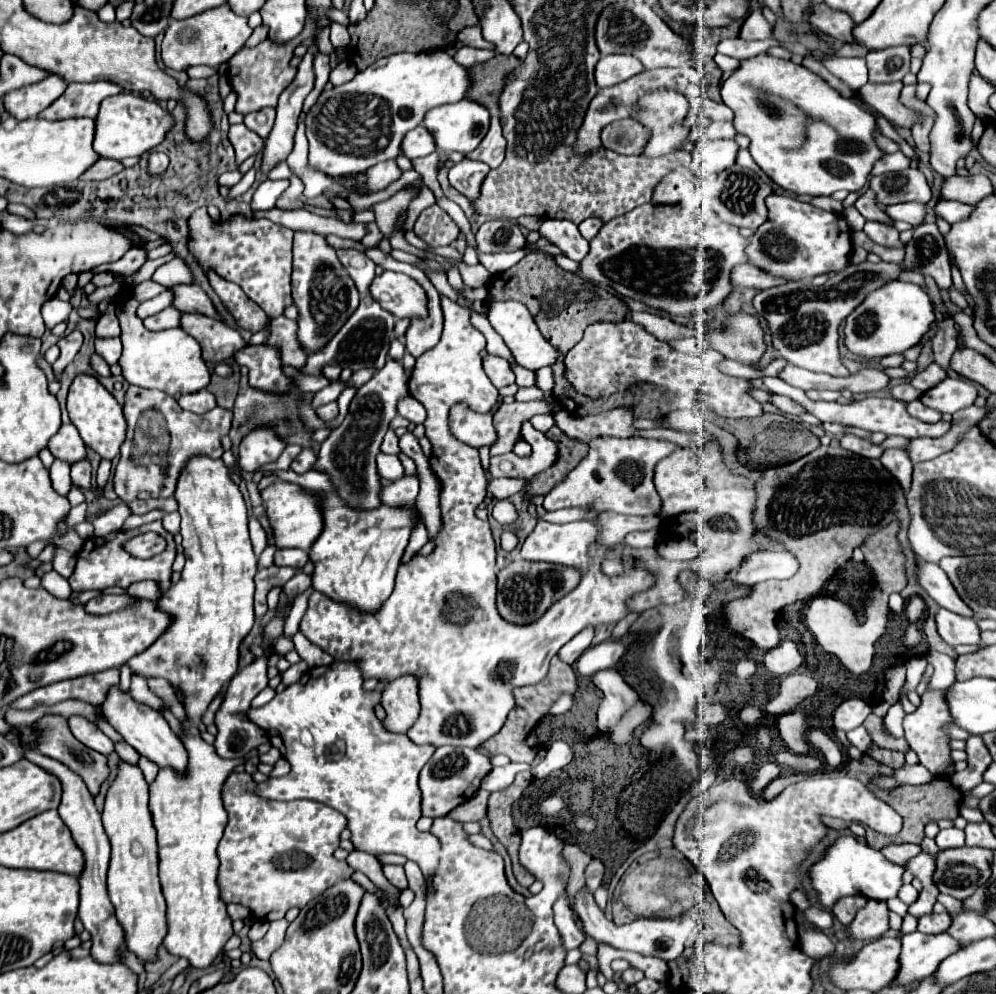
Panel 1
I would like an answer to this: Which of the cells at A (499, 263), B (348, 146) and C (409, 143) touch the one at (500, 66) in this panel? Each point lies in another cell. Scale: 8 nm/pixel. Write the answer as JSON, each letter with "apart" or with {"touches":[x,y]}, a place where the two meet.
{"A":"apart","B":{"touches":[472,82]},"C":"apart"}

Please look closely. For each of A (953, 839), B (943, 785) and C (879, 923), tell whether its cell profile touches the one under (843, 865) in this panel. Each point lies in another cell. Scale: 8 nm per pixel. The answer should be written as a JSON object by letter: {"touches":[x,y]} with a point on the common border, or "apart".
{"A":"apart","B":{"touches":[873,848]},"C":{"touches":[876,899]}}

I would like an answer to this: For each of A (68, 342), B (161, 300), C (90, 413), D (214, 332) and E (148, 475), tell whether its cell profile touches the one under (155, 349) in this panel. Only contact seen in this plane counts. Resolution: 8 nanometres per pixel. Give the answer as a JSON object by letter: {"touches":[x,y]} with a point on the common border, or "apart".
{"A":"apart","B":{"touches":[144,301]},"C":"apart","D":{"touches":[197,343]},"E":{"touches":[153,389]}}

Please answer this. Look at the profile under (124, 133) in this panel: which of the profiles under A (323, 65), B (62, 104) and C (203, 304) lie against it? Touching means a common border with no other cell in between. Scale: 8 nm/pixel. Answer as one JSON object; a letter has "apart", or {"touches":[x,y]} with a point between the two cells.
{"A":"apart","B":{"touches":[103,100]},"C":"apart"}

